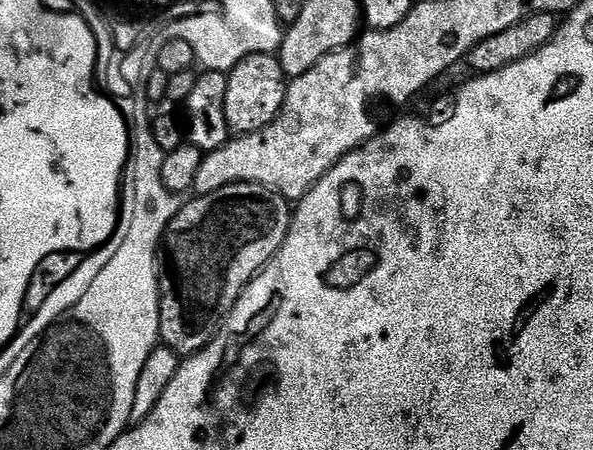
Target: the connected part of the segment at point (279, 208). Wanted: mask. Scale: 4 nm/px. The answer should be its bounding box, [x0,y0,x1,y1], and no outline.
[158,183,292,357]

